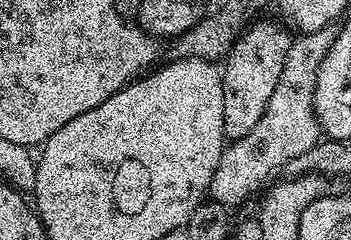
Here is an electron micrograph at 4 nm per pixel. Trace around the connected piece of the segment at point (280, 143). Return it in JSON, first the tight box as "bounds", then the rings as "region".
{"bounds":[208,27,333,209],"region":[[[323,27],[320,31],[293,38],[282,77],[278,77],[274,97],[270,97],[270,105],[266,113],[262,113],[262,121],[258,121],[258,125],[254,125],[246,137],[233,139],[225,146],[218,169],[214,169],[214,177],[208,186],[211,202],[221,203],[229,209],[242,206],[255,191],[263,192],[274,177],[281,174],[279,171],[283,172],[288,163],[294,161],[294,157],[302,157],[302,153],[314,149],[321,142],[320,122],[316,119],[314,109],[314,89],[318,69],[333,38],[332,27]]]}

